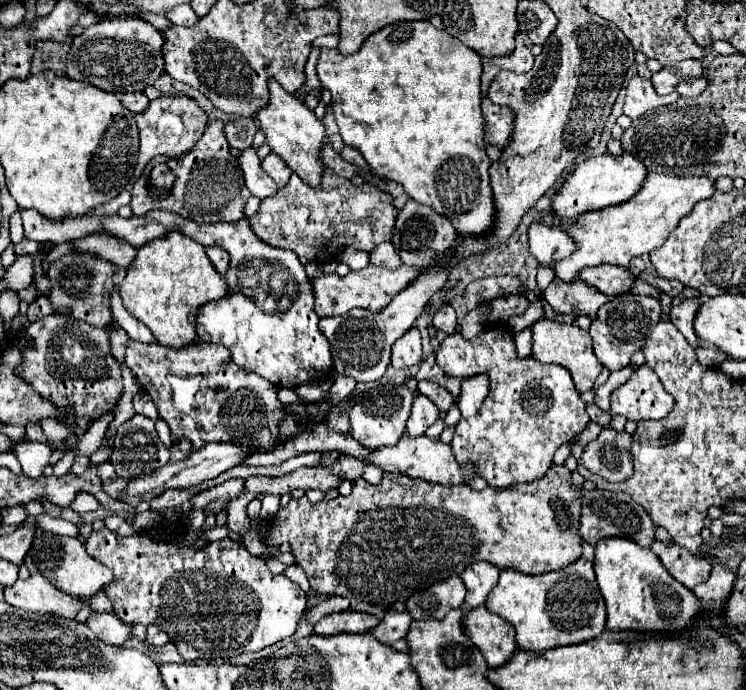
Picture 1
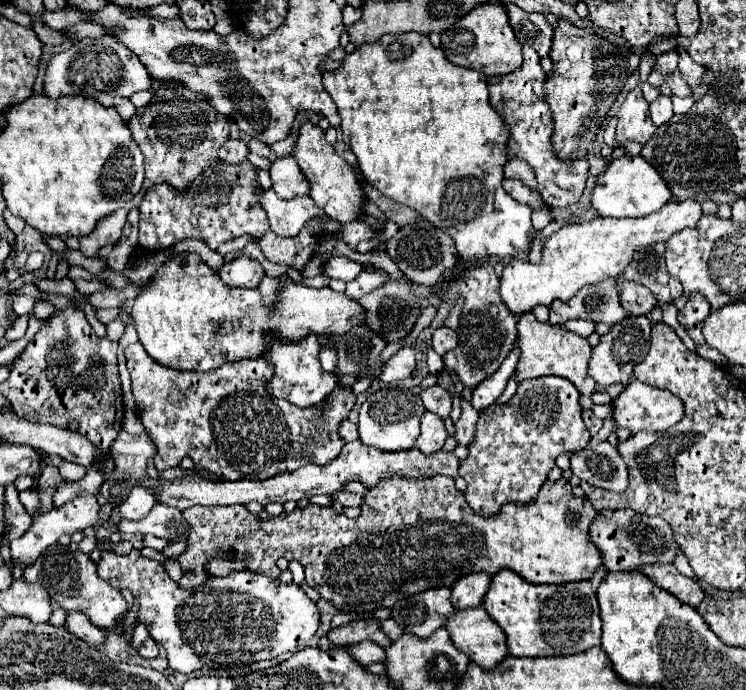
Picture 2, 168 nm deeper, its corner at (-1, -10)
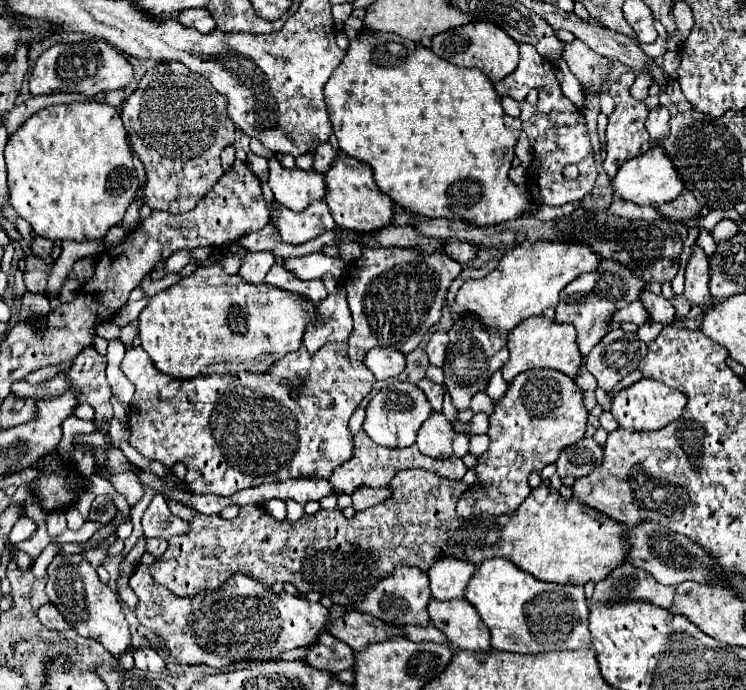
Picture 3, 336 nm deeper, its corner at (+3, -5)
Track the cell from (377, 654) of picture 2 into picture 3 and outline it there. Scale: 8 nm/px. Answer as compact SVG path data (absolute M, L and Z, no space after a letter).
M322 633L320 639L308 649L306 657L302 657L302 661L320 671L340 673L352 667L354 651L340 639L332 637L330 633Z

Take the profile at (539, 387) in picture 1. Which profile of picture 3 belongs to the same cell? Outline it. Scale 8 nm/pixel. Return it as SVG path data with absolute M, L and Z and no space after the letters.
M532 369L520 373L510 383L506 397L496 403L496 409L490 415L490 447L484 455L480 455L478 465L474 467L482 487L466 491L460 497L458 515L468 519L482 513L514 513L532 491L532 487L528 485L530 473L554 463L556 455L564 447L584 437L588 409L584 407L582 395L584 393L574 383L574 379L560 371Z

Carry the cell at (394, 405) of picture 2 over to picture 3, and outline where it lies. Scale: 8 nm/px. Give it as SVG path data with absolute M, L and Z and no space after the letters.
M392 381L392 389L384 387L380 389L374 399L368 403L366 407L366 421L364 421L364 431L368 433L368 437L376 443L376 445L384 445L384 447L410 447L416 443L416 435L418 429L422 427L422 423L434 413L434 409L430 407L426 395L408 381Z

